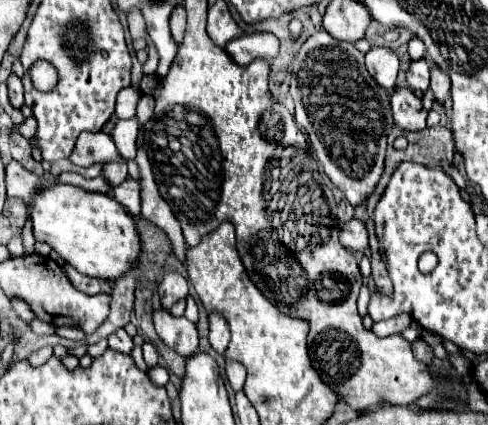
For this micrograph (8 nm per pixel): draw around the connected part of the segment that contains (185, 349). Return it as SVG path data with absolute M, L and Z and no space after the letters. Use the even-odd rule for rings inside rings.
M155 313L155 331L167 347L187 357L199 347L199 331L195 323L185 317L173 317L171 313Z

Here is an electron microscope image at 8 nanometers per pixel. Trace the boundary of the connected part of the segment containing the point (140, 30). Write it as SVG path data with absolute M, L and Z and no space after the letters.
M133 9L127 17L129 21L129 31L131 31L131 37L133 39L147 39L147 29L145 29L145 21L139 13L139 9Z

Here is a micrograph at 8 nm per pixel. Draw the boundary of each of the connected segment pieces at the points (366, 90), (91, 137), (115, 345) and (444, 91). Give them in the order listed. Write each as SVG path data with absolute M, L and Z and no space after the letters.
M327 31L313 33L299 49L299 53L293 57L291 63L291 83L289 93L295 101L295 121L301 129L307 131L311 147L321 161L327 177L333 181L337 189L343 191L347 201L351 205L359 205L365 201L365 197L373 191L377 185L383 161L385 161L385 147L387 147L387 135L393 129L391 119L391 105L387 99L387 91L379 87L371 75L367 73L363 53L359 53L351 43L337 41L327 35Z
M83 133L79 135L77 143L75 143L75 151L69 157L75 165L79 167L91 167L95 163L111 163L111 161L119 161L121 155L115 147L115 141L111 135L107 133Z
M117 329L113 335L109 335L109 347L115 351L121 351L121 353L131 353L133 341L125 329Z
M437 67L431 69L431 89L439 105L445 105L445 101L451 97L451 83L447 75L443 75L443 71L439 71Z

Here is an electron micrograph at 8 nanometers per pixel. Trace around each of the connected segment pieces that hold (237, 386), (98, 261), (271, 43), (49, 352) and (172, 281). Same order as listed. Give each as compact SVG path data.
M227 361L227 379L229 379L235 393L241 391L243 383L245 383L245 367L239 365L239 363L229 363Z
M73 185L41 187L29 203L35 241L47 243L79 273L101 279L125 275L139 253L139 235L129 211L107 193L91 193Z
M253 33L245 35L243 39L231 41L225 49L233 57L233 61L237 61L239 65L249 65L259 57L263 59L277 57L281 45L273 33Z
M43 347L43 349L35 351L35 353L31 353L27 361L31 361L33 365L43 365L49 357L53 357L53 347Z
M167 273L159 283L159 297L163 303L163 309L171 309L173 303L179 299L185 299L189 295L187 279L181 273Z

